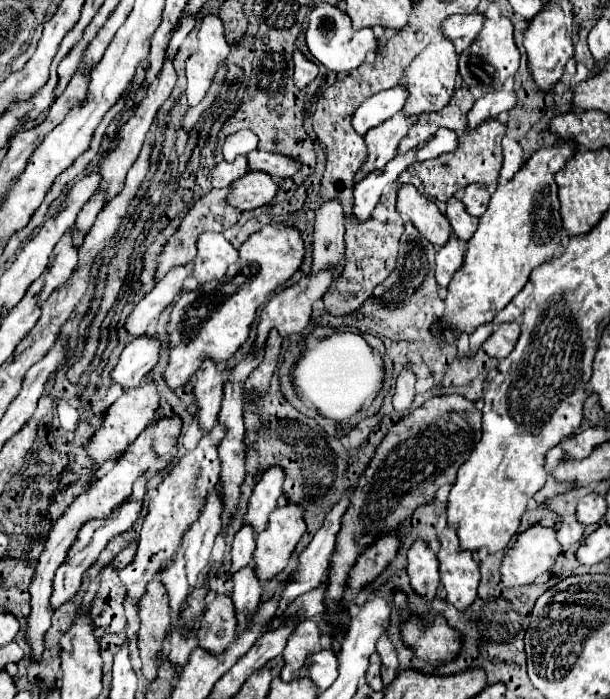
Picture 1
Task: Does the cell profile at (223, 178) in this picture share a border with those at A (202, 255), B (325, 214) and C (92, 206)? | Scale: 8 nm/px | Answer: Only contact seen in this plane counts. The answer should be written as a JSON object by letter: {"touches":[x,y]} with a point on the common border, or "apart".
{"A":"apart","B":"apart","C":"apart"}

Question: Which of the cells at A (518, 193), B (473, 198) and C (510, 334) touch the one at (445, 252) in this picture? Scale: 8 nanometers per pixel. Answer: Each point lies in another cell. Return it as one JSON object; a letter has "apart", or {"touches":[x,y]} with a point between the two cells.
{"A":{"touches":[459,268]},"B":"apart","C":"apart"}

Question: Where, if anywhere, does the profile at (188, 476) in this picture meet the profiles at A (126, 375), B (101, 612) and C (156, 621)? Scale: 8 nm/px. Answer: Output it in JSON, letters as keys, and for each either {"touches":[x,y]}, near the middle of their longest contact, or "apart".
{"A":"apart","B":{"touches":[124,567]},"C":{"touches":[144,590]}}

